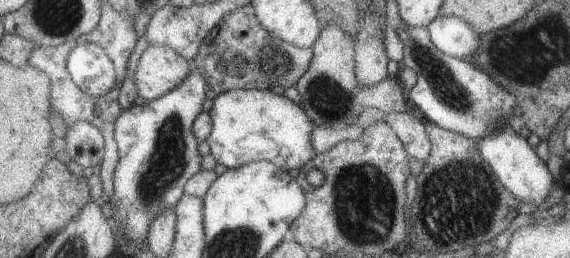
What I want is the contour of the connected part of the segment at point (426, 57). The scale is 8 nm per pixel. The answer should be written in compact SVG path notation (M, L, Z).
M404 24L402 28L396 29L396 35L402 44L400 68L407 67L416 75L416 83L410 87L408 93L409 106L418 107L422 115L433 125L460 133L475 141L500 127L506 115L514 113L514 95L510 95L504 89L498 91L498 85L492 81L492 77L476 69L469 59L454 58L440 53L432 45L426 28Z

